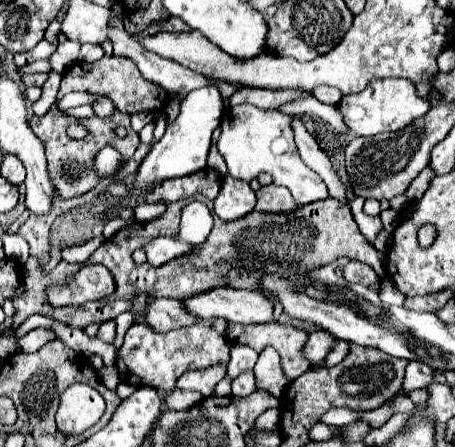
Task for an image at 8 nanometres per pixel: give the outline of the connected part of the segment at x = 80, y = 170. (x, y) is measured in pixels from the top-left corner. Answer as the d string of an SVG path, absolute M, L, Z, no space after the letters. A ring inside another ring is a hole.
M52 106L44 116L34 116L30 120L30 128L34 130L34 134L42 140L44 148L46 148L46 158L48 158L48 168L50 168L50 180L56 188L56 194L64 200L74 198L74 196L82 196L86 192L90 192L92 188L96 188L96 184L102 180L102 176L98 176L98 172L94 172L94 154L98 154L104 146L112 146L122 154L122 166L134 156L136 148L138 148L138 134L132 130L130 126L130 114L126 112L114 112L112 118L86 118L86 120L76 120L74 116L62 112L58 106ZM70 124L80 124L88 130L88 134L80 140L74 140L68 136L66 128ZM124 126L126 128L126 138L120 138L116 134L116 128Z

